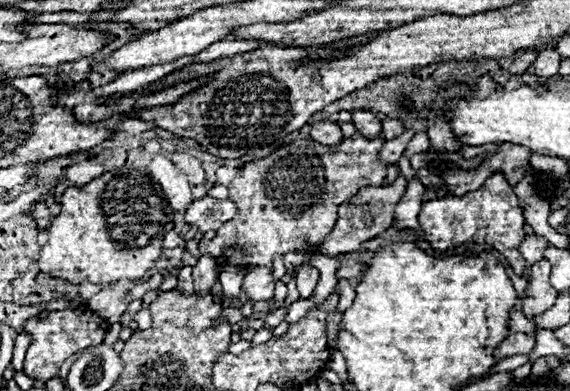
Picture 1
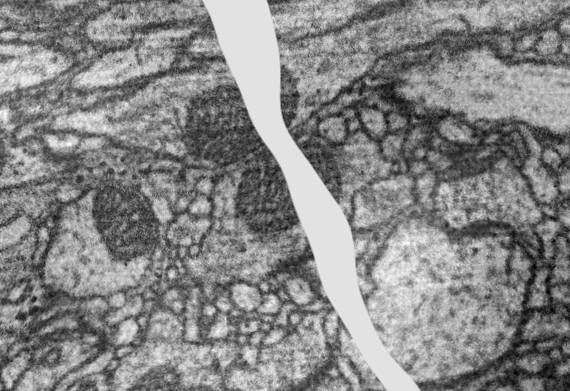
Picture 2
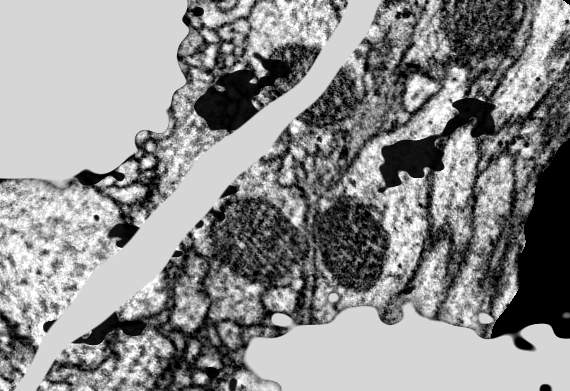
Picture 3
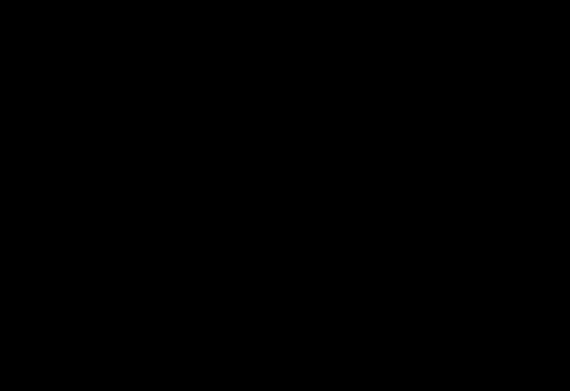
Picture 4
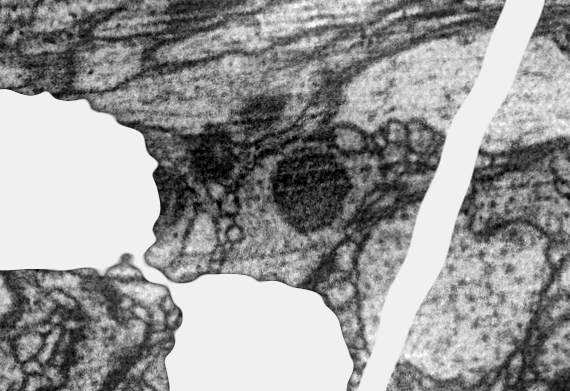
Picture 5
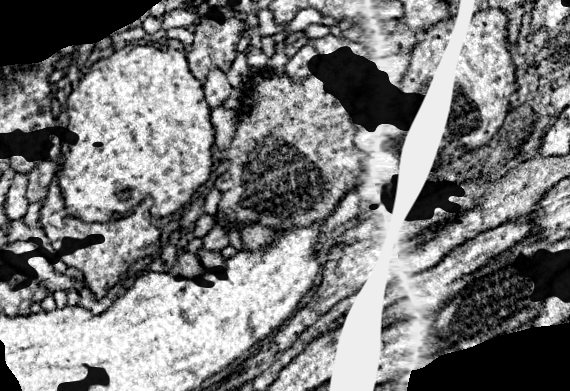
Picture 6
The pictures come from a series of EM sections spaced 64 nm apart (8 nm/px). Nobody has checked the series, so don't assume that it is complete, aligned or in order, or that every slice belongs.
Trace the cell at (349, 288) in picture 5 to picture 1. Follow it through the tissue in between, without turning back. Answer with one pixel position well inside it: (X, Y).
(308, 277)

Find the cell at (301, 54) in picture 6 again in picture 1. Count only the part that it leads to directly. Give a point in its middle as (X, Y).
(259, 284)

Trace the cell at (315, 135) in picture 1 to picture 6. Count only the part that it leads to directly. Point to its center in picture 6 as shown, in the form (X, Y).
(253, 234)

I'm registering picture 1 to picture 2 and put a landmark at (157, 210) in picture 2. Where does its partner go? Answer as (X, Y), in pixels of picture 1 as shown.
(173, 195)

